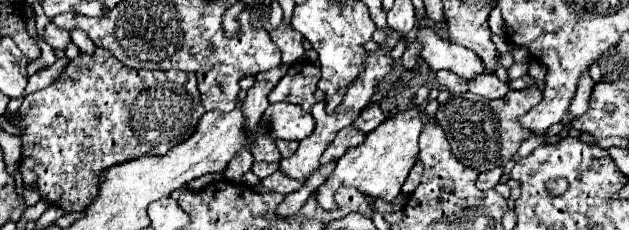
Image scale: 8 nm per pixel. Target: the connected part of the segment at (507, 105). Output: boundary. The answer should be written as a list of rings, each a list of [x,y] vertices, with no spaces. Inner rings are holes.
[[[537,86],[525,90],[509,90],[495,102],[483,100],[471,92],[449,96],[449,100],[439,106],[435,120],[443,128],[453,156],[477,172],[487,172],[509,162],[519,144],[529,138],[527,130],[519,126],[519,116],[527,114],[535,104],[539,104],[541,96],[543,94]]]

